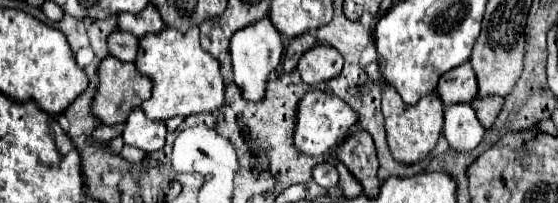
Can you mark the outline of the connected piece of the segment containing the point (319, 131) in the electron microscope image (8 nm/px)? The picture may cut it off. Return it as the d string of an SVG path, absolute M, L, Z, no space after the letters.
M313 90L303 96L297 110L297 126L295 126L295 146L309 156L321 156L333 146L337 148L349 134L355 122L359 120L359 114L339 96L327 94L325 90Z

